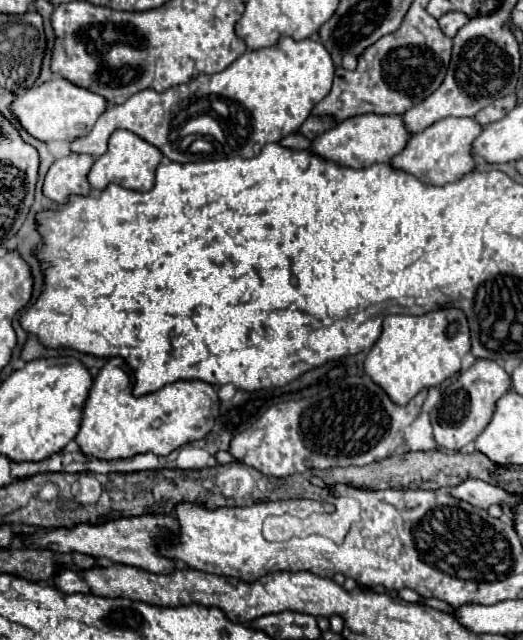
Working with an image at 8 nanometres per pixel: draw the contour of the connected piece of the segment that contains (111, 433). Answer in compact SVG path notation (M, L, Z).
M117 357L109 359L93 379L75 441L83 455L93 455L101 461L129 459L139 453L167 457L181 445L203 439L211 431L217 413L217 391L203 381L175 381L151 395L133 397L129 375L123 361Z

